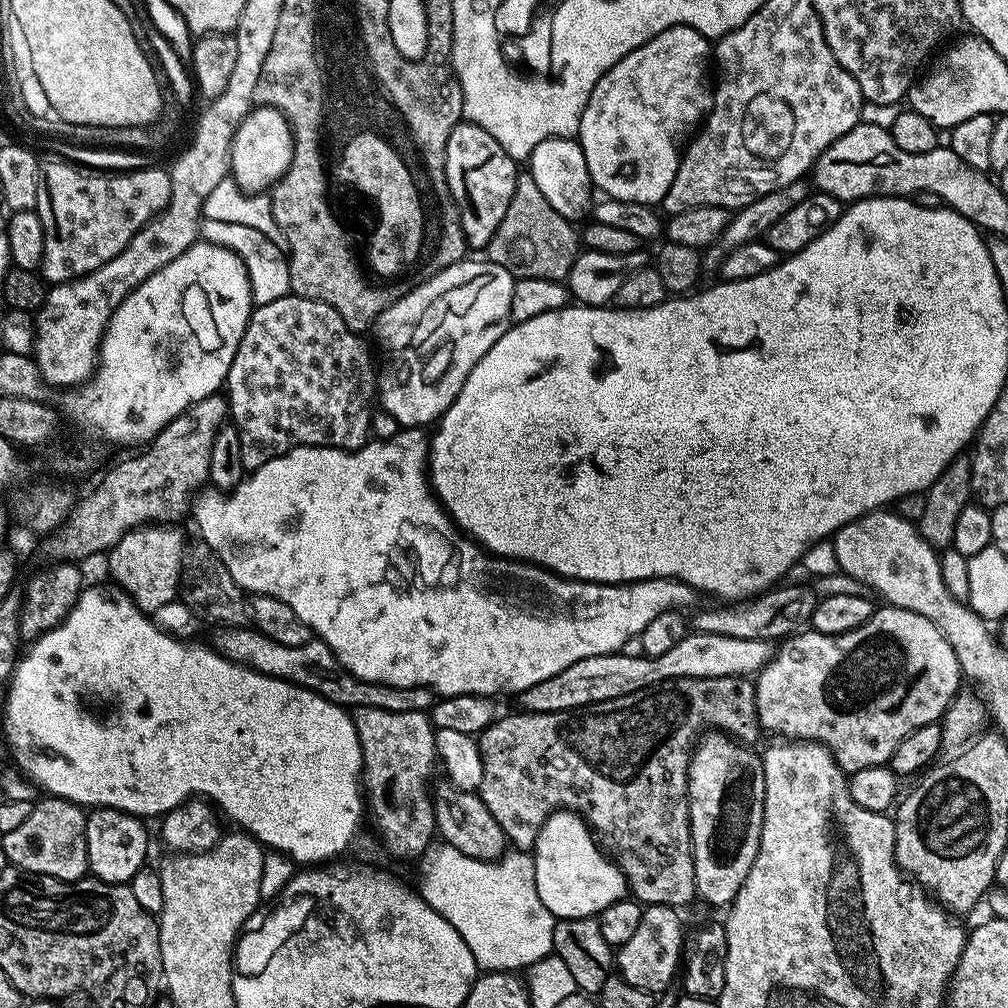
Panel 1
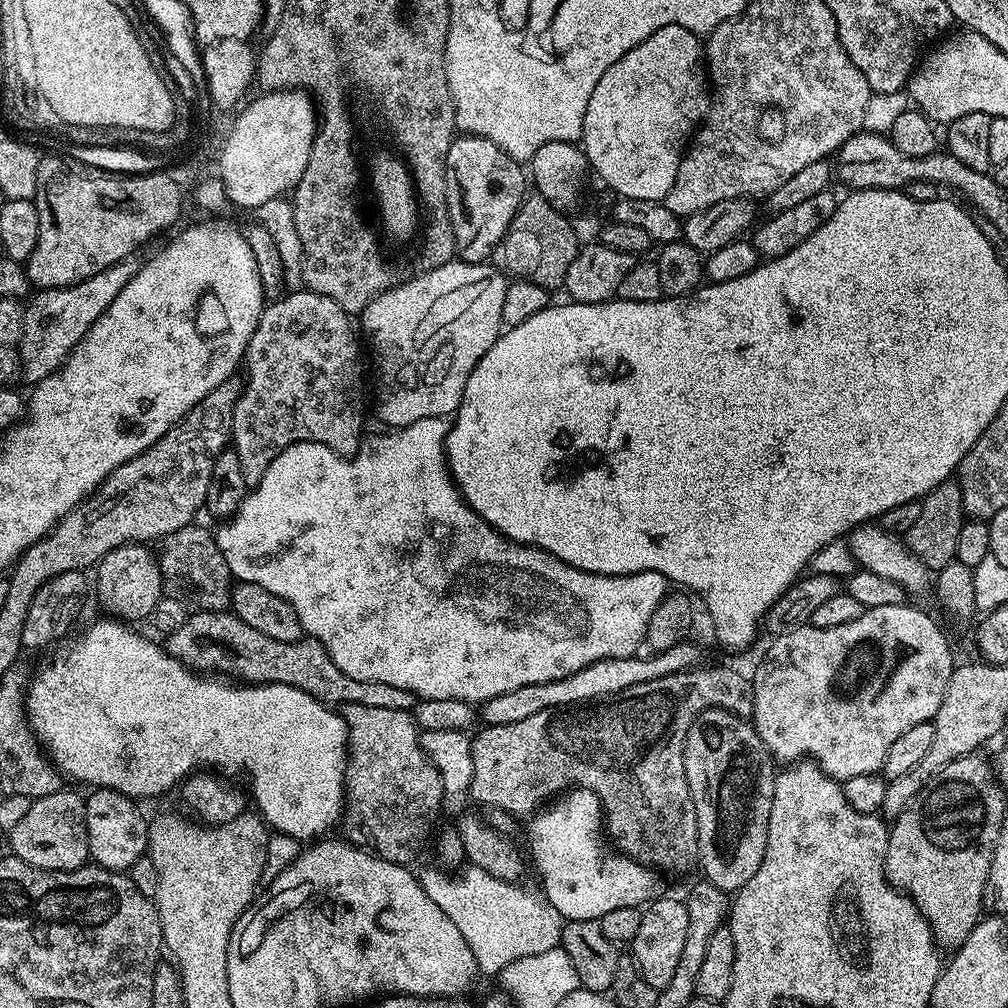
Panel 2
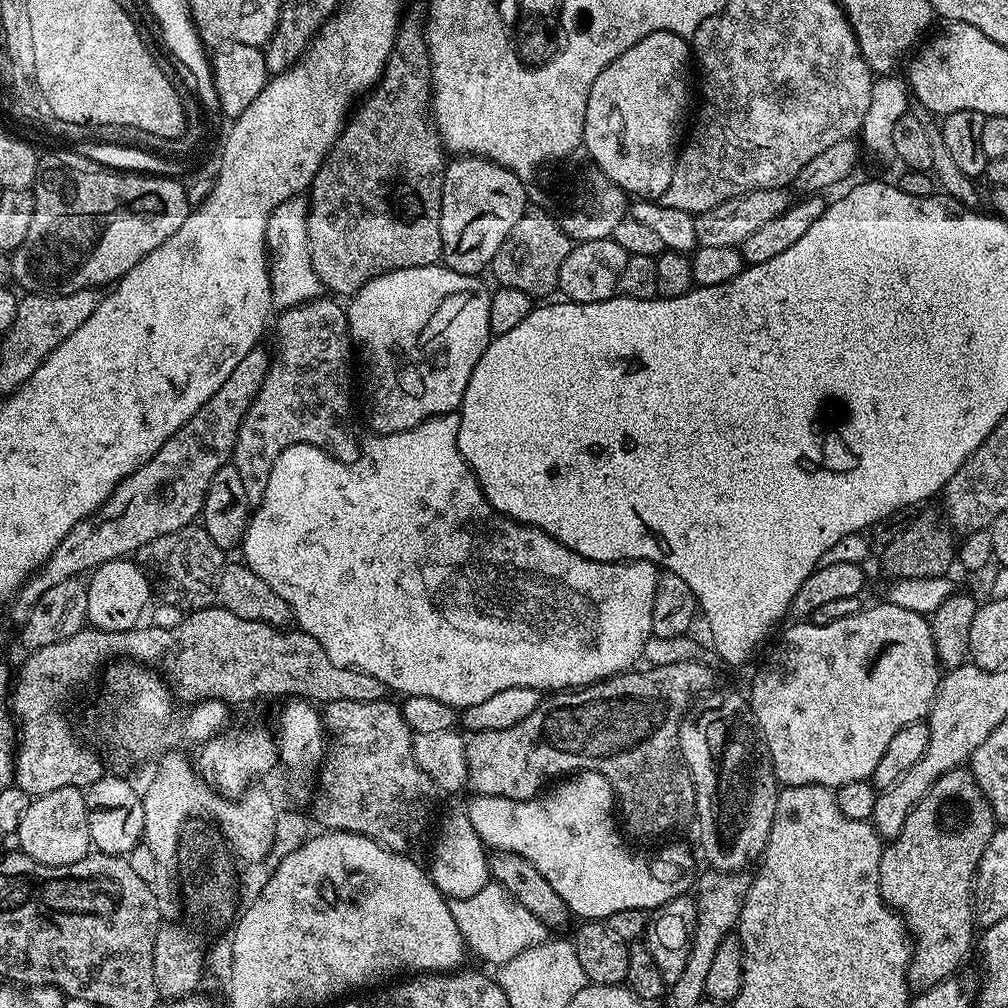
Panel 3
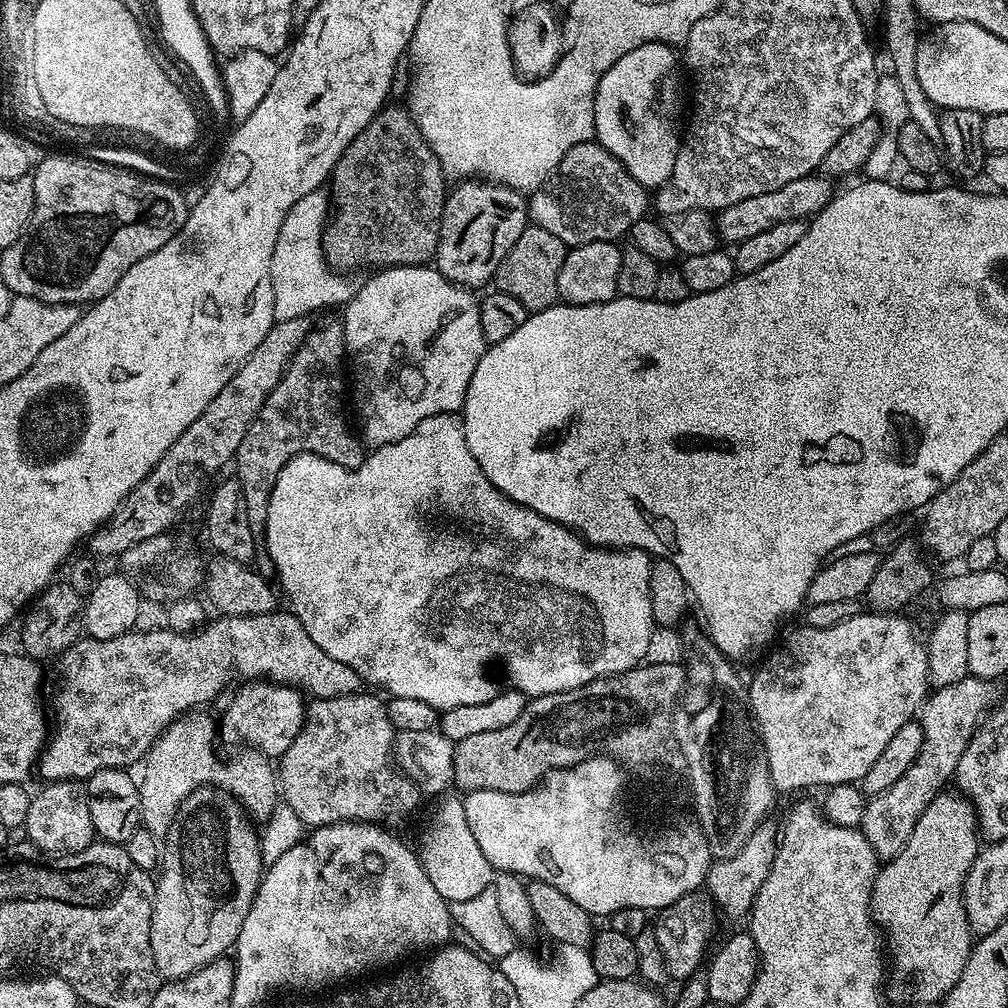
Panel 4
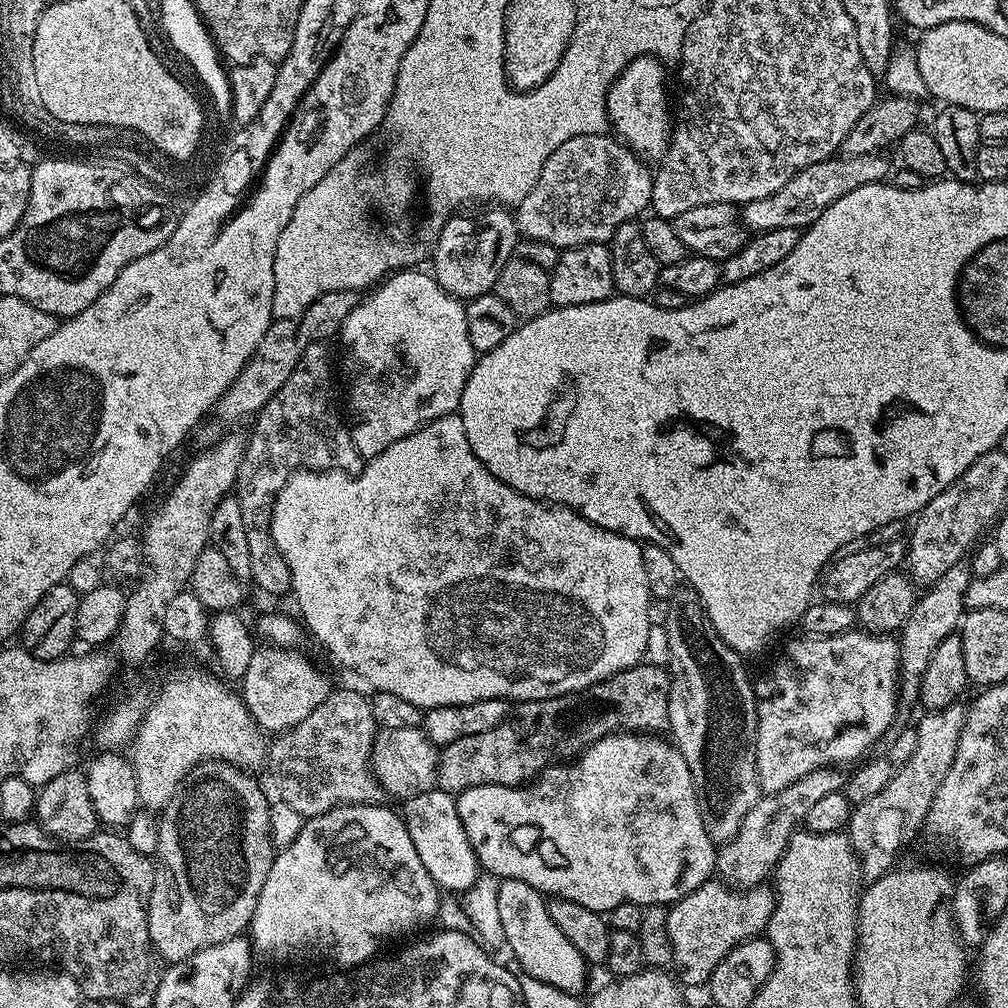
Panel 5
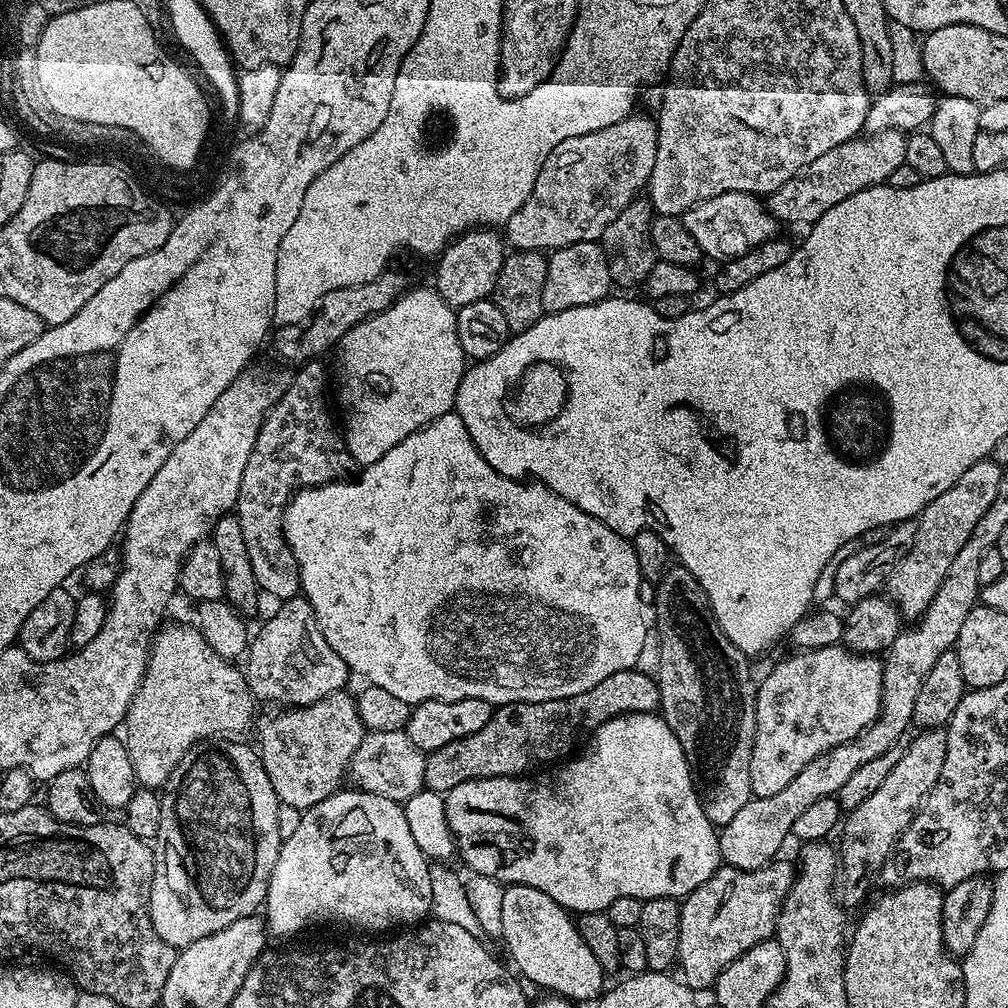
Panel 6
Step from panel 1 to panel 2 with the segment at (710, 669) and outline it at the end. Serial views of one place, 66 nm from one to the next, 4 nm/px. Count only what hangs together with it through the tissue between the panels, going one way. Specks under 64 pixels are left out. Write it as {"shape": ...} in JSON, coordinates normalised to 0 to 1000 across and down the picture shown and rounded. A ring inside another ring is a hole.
{"shape":[[[680,637],[660,647],[648,648],[645,653],[637,653],[636,655],[632,651],[594,655],[562,673],[554,673],[550,677],[531,679],[530,681],[514,681],[514,685],[494,688],[494,692],[486,692],[475,699],[475,713],[480,713],[481,719],[502,720],[506,716],[518,716],[518,712],[526,712],[543,702],[578,700],[584,696],[598,694],[613,688],[617,685],[625,685],[625,681],[633,681],[637,677],[645,677],[646,675],[655,675],[661,669],[681,667],[684,663],[695,662],[694,643],[687,638]]]}

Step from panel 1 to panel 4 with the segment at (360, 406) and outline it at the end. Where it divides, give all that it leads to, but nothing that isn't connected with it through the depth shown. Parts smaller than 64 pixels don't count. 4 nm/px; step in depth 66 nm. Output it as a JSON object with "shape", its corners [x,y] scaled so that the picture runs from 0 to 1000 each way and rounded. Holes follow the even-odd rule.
{"shape":[[[336,316],[325,317],[322,321],[314,320],[306,330],[301,343],[290,353],[290,358],[280,371],[276,383],[272,383],[272,387],[264,395],[260,407],[256,407],[252,419],[246,421],[244,435],[240,435],[240,442],[236,442],[232,453],[232,461],[234,460],[232,472],[238,477],[240,491],[244,493],[244,511],[248,513],[248,522],[251,528],[261,529],[272,478],[276,474],[280,462],[284,462],[284,458],[288,458],[290,452],[307,448],[313,452],[323,454],[340,464],[359,462],[363,451],[362,441],[354,430],[354,434],[349,430],[344,415],[337,410],[341,405],[341,389],[343,393],[343,346],[341,344],[340,320]]]}

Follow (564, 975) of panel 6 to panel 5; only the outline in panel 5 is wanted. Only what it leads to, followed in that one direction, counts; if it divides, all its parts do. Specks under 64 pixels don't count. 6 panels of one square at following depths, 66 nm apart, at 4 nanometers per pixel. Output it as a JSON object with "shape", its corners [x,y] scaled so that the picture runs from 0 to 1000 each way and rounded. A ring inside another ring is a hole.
{"shape":[[[496,873],[494,879],[494,911],[498,911],[500,937],[516,955],[515,963],[545,975],[554,982],[575,986],[583,972],[584,957],[578,946],[550,917],[544,902],[545,894],[530,879],[513,873]]]}

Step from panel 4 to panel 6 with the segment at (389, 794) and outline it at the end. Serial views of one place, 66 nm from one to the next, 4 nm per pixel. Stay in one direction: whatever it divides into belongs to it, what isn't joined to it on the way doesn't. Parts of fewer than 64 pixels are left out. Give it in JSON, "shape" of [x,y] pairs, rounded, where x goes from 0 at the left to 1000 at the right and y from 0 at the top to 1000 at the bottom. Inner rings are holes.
{"shape":[[[338,685],[331,688],[323,688],[323,692],[311,698],[275,706],[278,706],[275,710],[260,715],[258,723],[257,718],[253,723],[253,737],[256,739],[258,755],[279,798],[299,804],[311,802],[313,798],[331,788],[340,779],[337,777],[342,777],[345,758],[351,752],[351,744],[355,744],[359,732],[363,729],[360,714],[356,711],[354,691],[350,688],[348,690],[345,685]]]}

